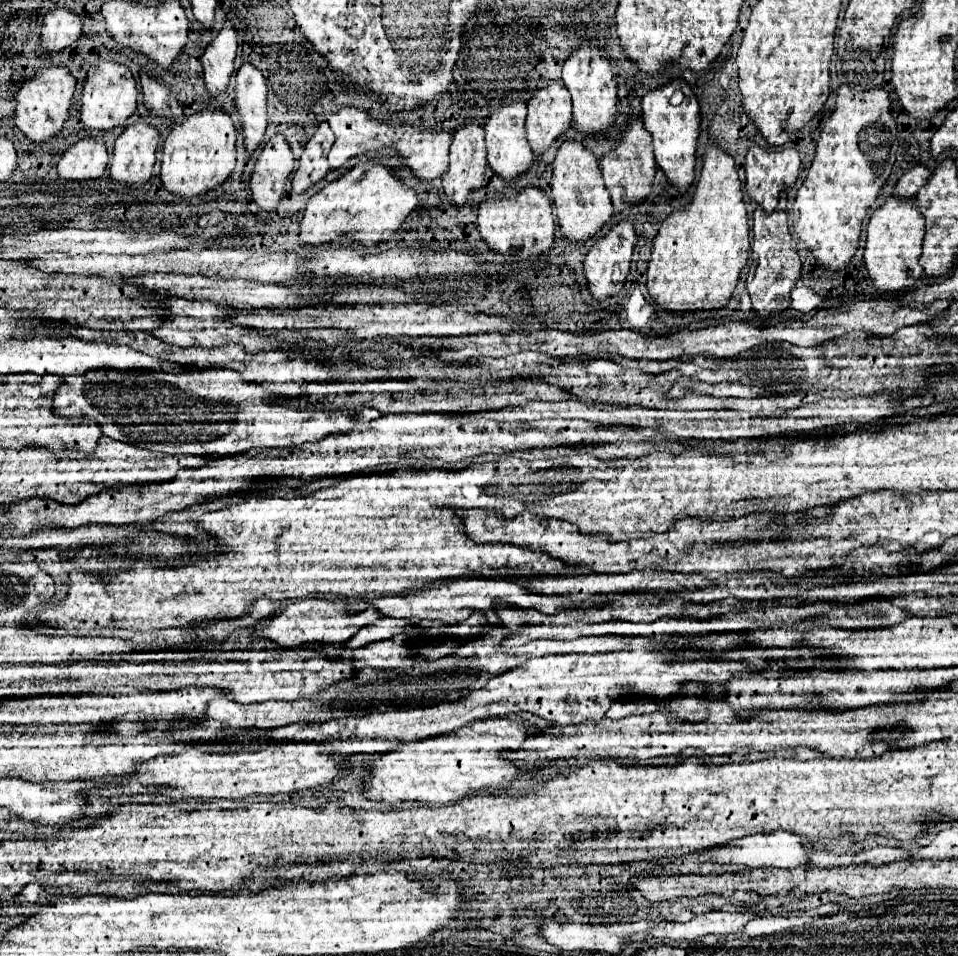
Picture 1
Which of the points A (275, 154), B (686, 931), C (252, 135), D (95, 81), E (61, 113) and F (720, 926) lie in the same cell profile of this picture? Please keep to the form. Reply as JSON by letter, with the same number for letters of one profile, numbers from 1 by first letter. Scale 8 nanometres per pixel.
{"A":1,"B":2,"C":3,"D":4,"E":5,"F":2}

